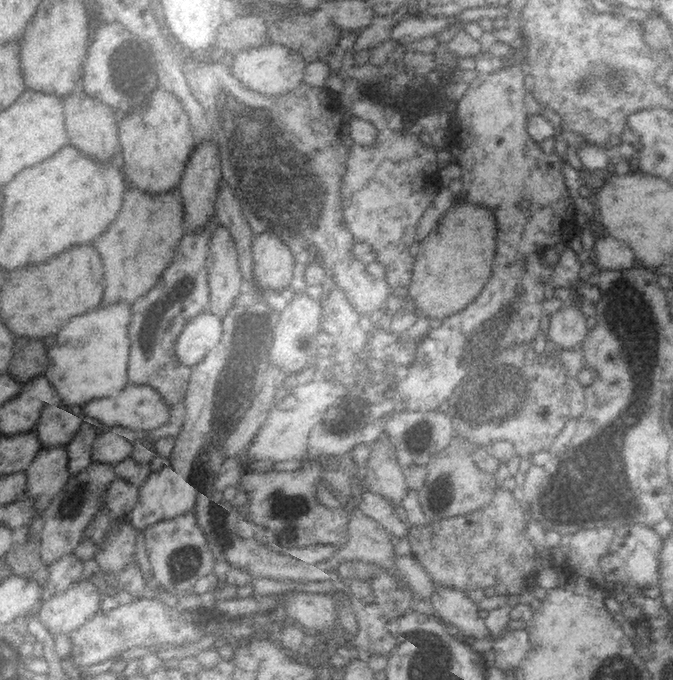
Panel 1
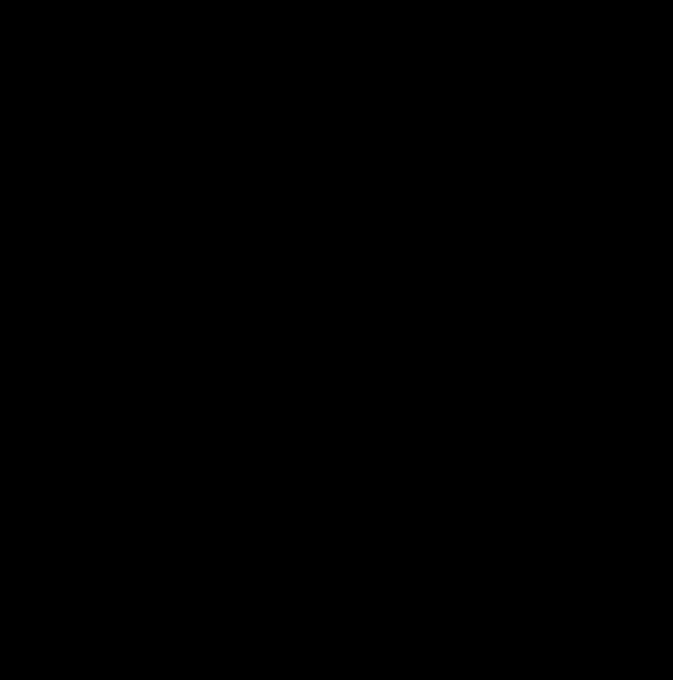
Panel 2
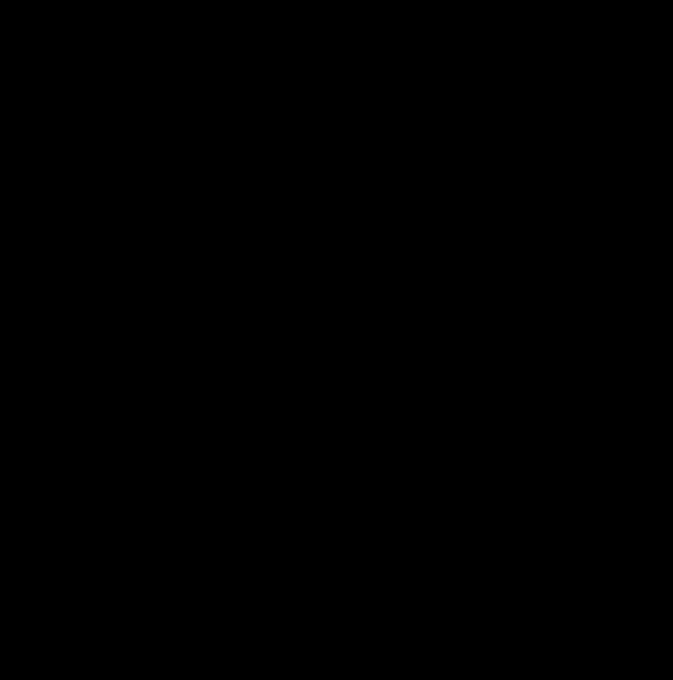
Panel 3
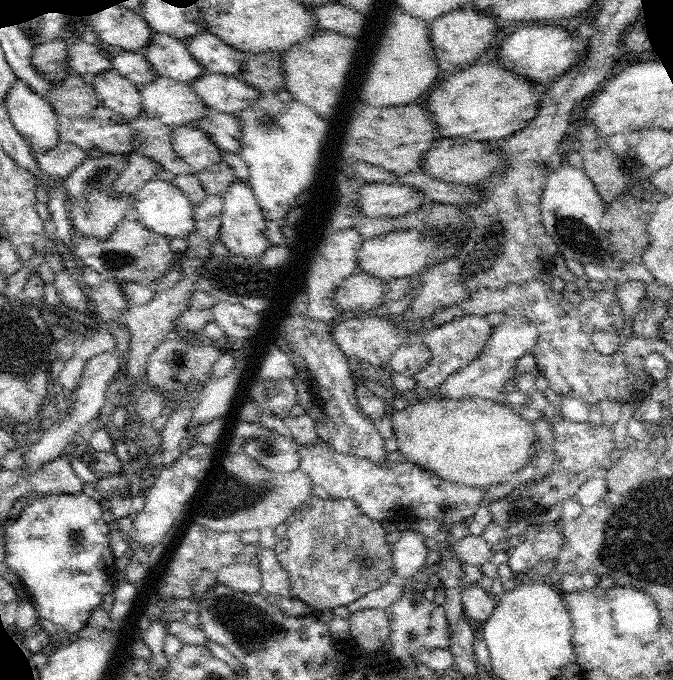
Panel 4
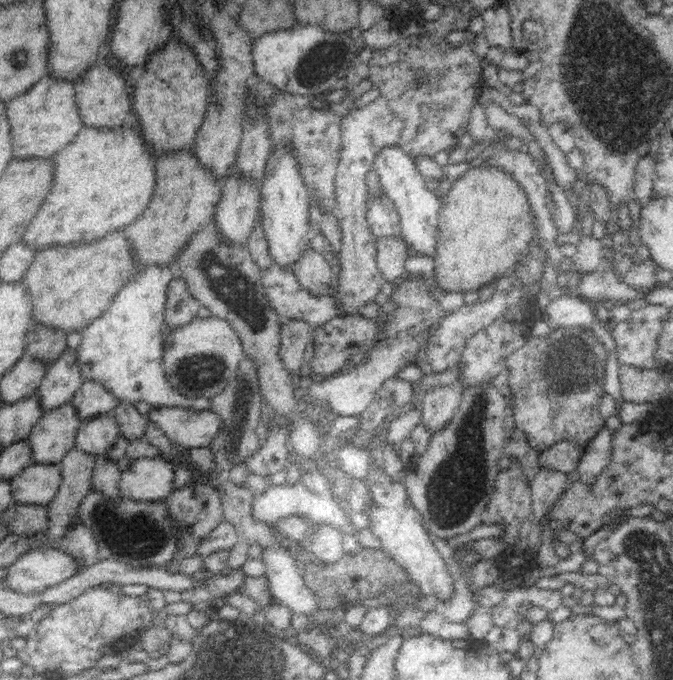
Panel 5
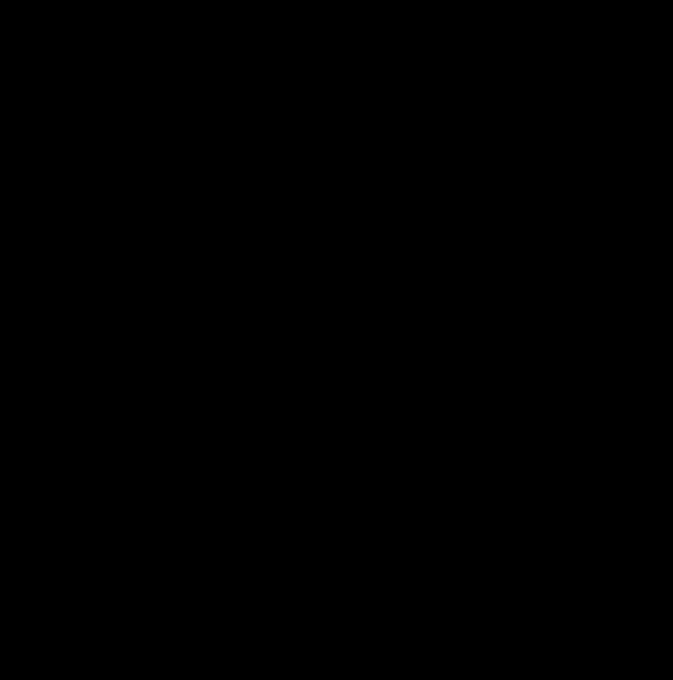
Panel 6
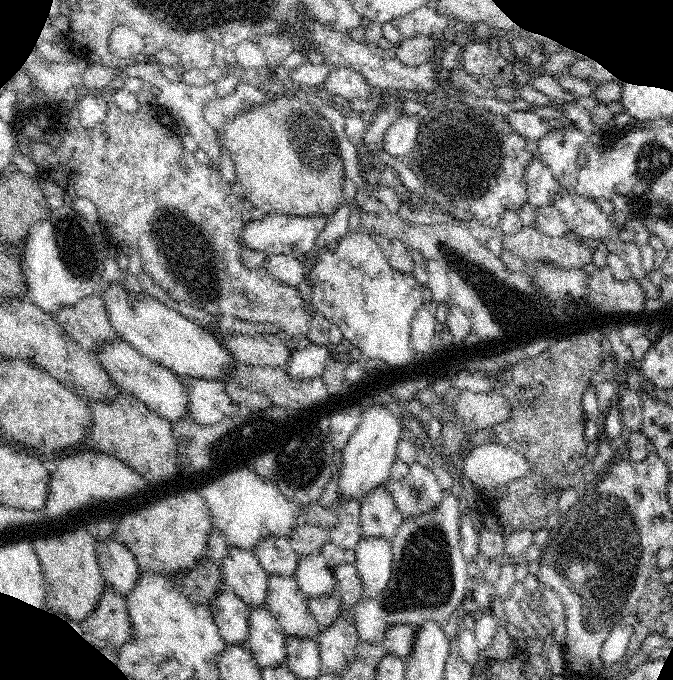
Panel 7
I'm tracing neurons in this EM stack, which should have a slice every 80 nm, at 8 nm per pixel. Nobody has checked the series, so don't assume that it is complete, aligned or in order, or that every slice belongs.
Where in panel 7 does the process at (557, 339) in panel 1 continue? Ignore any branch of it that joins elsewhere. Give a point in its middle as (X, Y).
(401, 139)

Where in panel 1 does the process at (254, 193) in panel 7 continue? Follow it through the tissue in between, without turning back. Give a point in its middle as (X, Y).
(454, 263)

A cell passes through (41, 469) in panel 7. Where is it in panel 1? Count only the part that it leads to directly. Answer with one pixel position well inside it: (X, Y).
(92, 127)

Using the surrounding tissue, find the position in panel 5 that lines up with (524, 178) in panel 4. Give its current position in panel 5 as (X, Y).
(248, 98)

